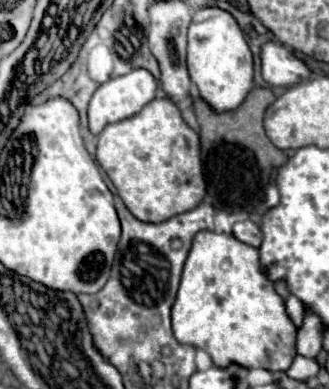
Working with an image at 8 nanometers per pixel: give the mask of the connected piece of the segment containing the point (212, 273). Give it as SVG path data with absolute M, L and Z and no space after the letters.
M200 231L194 237L172 307L172 331L178 343L204 349L218 367L236 363L246 369L262 367L268 371L288 371L296 357L296 325L286 313L286 301L268 279L268 269L262 265L258 249L238 241L234 235Z

